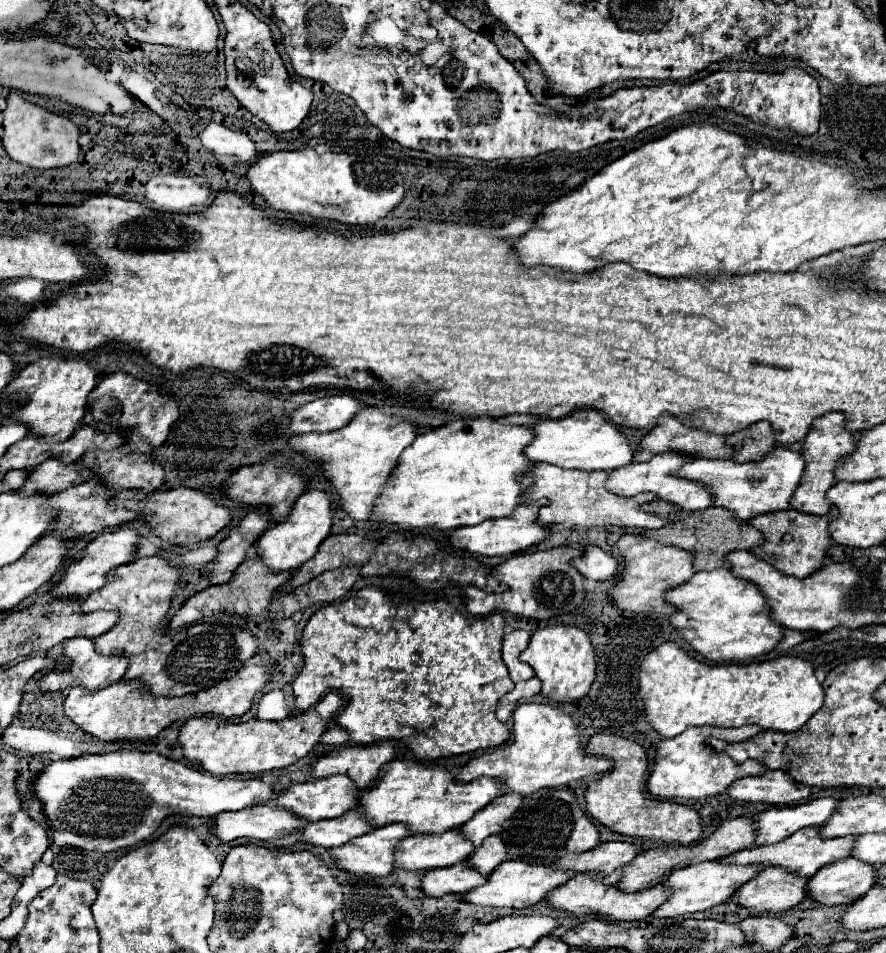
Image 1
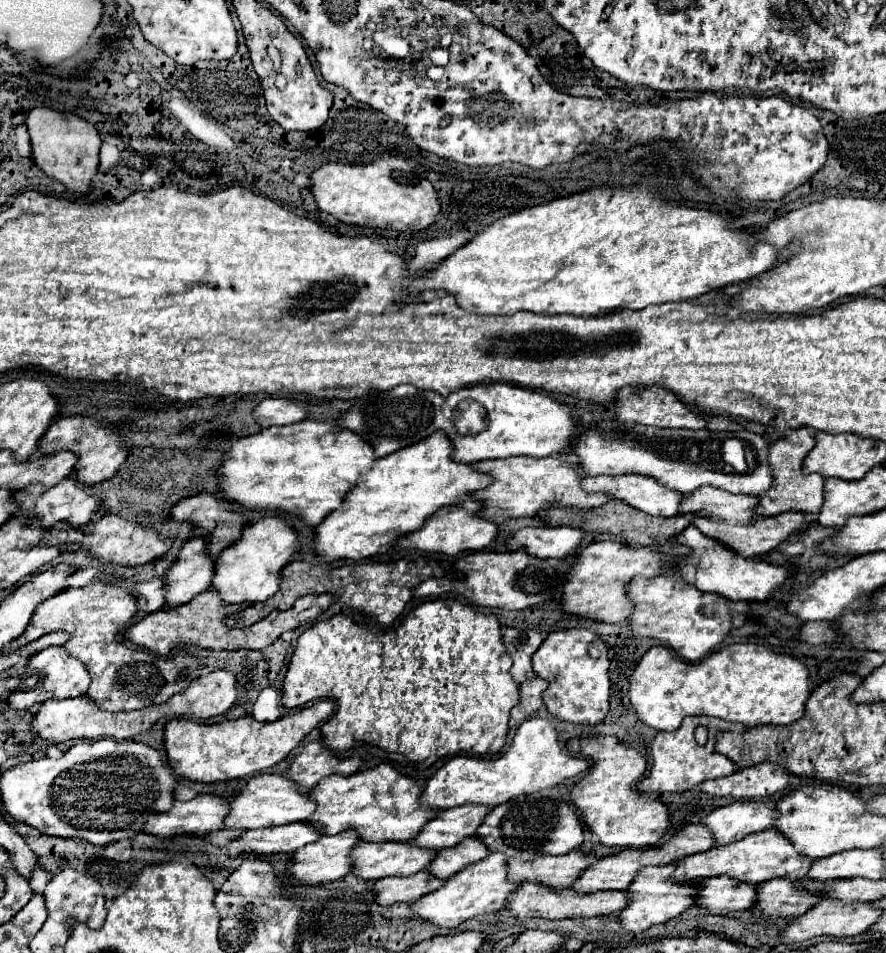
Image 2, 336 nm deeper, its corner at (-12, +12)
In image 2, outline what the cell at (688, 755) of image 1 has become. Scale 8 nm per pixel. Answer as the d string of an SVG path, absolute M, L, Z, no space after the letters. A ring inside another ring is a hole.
M687 716L679 730L659 732L651 744L653 768L651 768L649 776L637 784L639 792L685 792L685 790L691 790L693 786L699 786L701 782L705 782L709 778L721 778L721 776L733 774L737 770L737 766L723 754L715 752L715 736L721 730L745 732L747 728L739 722L727 722L727 720L711 718L711 716ZM697 726L709 728L709 742L705 746L699 746L693 736Z

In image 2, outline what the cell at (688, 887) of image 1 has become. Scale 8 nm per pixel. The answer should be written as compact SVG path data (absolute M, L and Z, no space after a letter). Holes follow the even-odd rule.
M675 862L669 866L657 866L657 868L643 868L641 874L635 876L633 884L629 886L629 904L627 908L619 914L621 924L629 932L643 932L651 928L653 924L663 924L673 918L679 918L685 910L689 910L695 904L697 896L697 886L695 884L681 884L675 882L671 876L675 872Z

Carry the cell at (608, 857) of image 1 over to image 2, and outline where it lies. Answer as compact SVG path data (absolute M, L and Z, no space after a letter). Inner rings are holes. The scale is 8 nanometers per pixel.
M575 850L565 856L539 856L531 862L509 860L509 878L517 882L541 882L551 888L571 888L575 880L591 866L593 858Z

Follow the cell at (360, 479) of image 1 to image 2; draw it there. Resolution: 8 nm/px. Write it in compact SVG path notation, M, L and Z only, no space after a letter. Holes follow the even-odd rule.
M303 420L293 426L271 426L259 434L237 440L225 454L219 468L221 492L227 500L235 500L245 508L281 508L297 514L309 526L317 526L325 516L337 510L345 496L355 488L361 476L365 476L375 464L377 456L369 442L357 432L341 428L333 420Z

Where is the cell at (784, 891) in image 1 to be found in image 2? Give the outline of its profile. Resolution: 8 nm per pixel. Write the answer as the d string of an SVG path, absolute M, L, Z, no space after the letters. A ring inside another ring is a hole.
M715 876L697 882L697 906L709 914L729 914L735 910L747 910L757 898L757 888L733 880L731 876Z

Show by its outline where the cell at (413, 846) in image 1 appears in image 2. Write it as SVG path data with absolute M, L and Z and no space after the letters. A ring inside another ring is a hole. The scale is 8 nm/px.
M361 840L361 844L353 848L353 858L357 860L357 868L353 872L363 880L379 880L387 876L409 876L419 870L425 870L433 862L435 856L437 856L435 850L421 848L409 842L365 842Z

